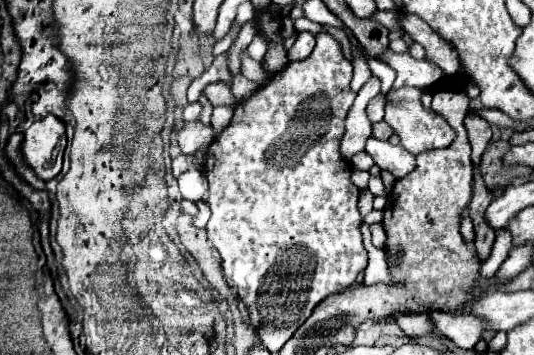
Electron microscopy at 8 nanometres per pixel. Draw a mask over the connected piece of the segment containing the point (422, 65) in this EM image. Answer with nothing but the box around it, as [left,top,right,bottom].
[378,48,444,88]

